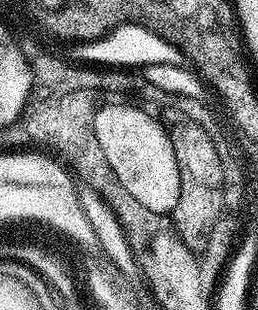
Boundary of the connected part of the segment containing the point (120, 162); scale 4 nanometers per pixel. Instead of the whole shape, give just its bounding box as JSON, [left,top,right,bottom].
[92,107,182,214]

